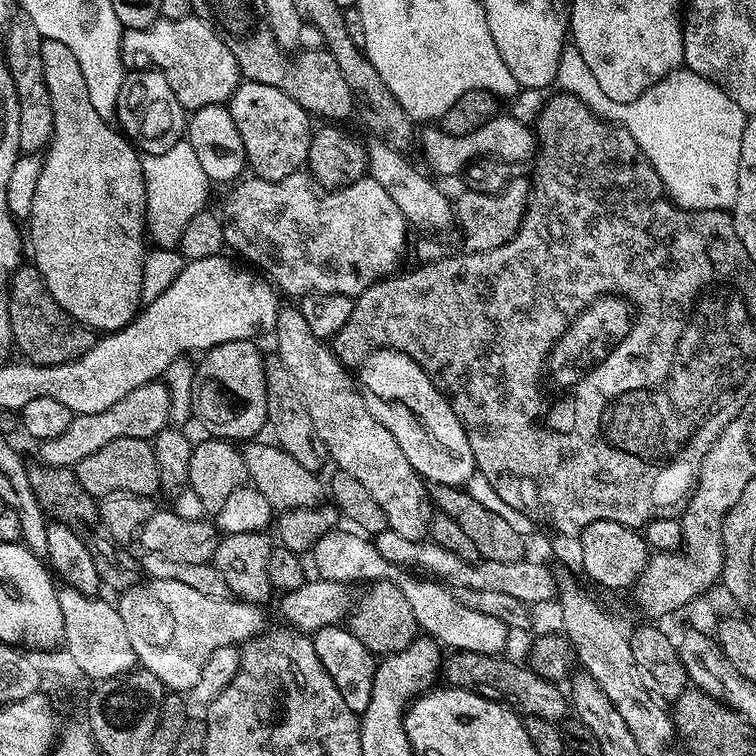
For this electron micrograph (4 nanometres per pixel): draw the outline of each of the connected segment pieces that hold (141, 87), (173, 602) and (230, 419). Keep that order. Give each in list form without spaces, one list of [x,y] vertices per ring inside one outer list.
[[[132,70],[125,75],[118,94],[115,119],[123,132],[141,153],[161,156],[186,136],[186,109],[178,102],[170,82],[155,70]]]
[[[144,578],[140,583],[123,589],[119,596],[120,604],[117,603],[115,609],[122,618],[122,626],[126,626],[130,646],[134,646],[137,665],[150,670],[150,674],[154,674],[154,678],[158,678],[158,682],[162,682],[165,689],[172,694],[191,693],[202,674],[202,666],[206,666],[206,658],[210,658],[214,650],[231,644],[243,646],[261,635],[266,628],[264,612],[260,609],[263,607],[259,603],[228,596],[210,598],[199,590],[186,586],[186,582]]]
[[[238,340],[230,342],[222,342],[221,345],[216,345],[213,348],[209,348],[208,351],[205,351],[203,355],[199,358],[198,363],[195,365],[193,374],[192,374],[192,410],[195,416],[195,419],[200,419],[206,427],[209,428],[211,435],[216,438],[237,438],[236,436],[248,436],[244,438],[256,438],[260,431],[265,431],[266,425],[268,423],[268,373],[264,370],[265,362],[265,353],[260,353],[260,348],[258,343],[249,340]]]

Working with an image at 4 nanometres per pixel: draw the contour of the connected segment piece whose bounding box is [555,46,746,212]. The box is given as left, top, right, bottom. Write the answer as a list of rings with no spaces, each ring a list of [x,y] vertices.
[[[568,46],[565,47],[564,52],[560,55],[555,87],[560,92],[569,92],[574,98],[578,98],[591,112],[596,113],[597,116],[601,116],[604,120],[611,120],[612,123],[619,124],[620,127],[625,128],[634,138],[634,142],[638,142],[638,146],[645,158],[654,166],[658,178],[664,183],[664,191],[668,199],[673,200],[678,207],[686,209],[687,212],[697,212],[698,210],[731,210],[735,206],[736,199],[738,198],[738,158],[742,154],[742,134],[744,133],[746,114],[714,82],[710,82],[706,78],[702,78],[698,74],[687,70],[677,70],[670,73],[666,78],[659,80],[654,86],[650,86],[650,90],[643,92],[634,102],[619,104],[610,98],[606,98],[606,93],[598,86],[598,82],[594,78],[594,73],[590,71],[590,66],[586,66],[586,62],[582,59],[582,54],[578,54],[578,50],[574,46]]]

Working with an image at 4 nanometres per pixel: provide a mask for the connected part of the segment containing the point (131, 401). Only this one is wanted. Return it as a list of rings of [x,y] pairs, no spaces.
[[[152,380],[146,386],[138,386],[138,390],[130,390],[126,398],[118,398],[114,406],[106,406],[106,410],[98,410],[98,414],[73,415],[68,428],[62,434],[39,445],[39,463],[49,464],[51,468],[72,468],[82,462],[82,458],[94,454],[94,450],[102,450],[102,446],[114,442],[114,438],[151,441],[163,428],[169,427],[172,419],[171,405],[172,395],[167,384]]]

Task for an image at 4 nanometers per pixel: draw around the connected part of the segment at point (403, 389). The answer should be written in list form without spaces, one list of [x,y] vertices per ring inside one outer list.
[[[382,348],[369,353],[367,359],[359,365],[359,372],[359,383],[370,397],[369,410],[378,418],[378,422],[382,422],[382,426],[386,426],[386,430],[390,430],[390,434],[394,434],[394,438],[398,438],[398,446],[402,446],[402,454],[410,458],[410,466],[421,478],[433,484],[445,484],[455,488],[467,485],[473,479],[476,472],[476,459],[474,450],[470,450],[466,430],[458,414],[454,414],[448,399],[428,377],[428,373],[422,370],[422,366],[418,366],[404,352]]]

